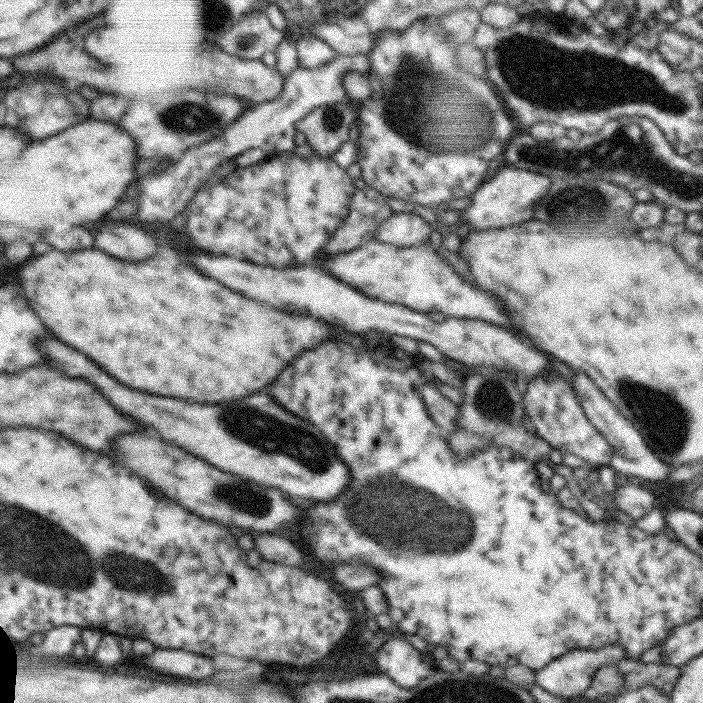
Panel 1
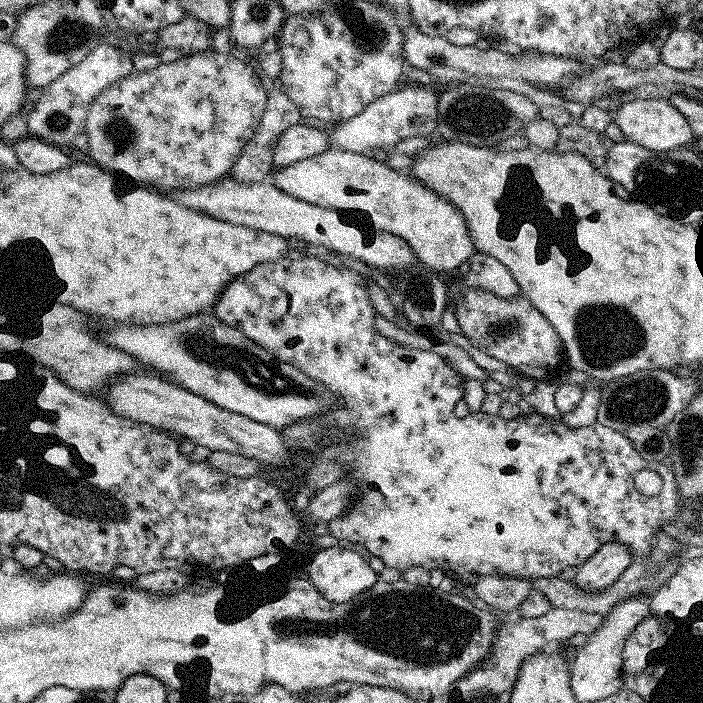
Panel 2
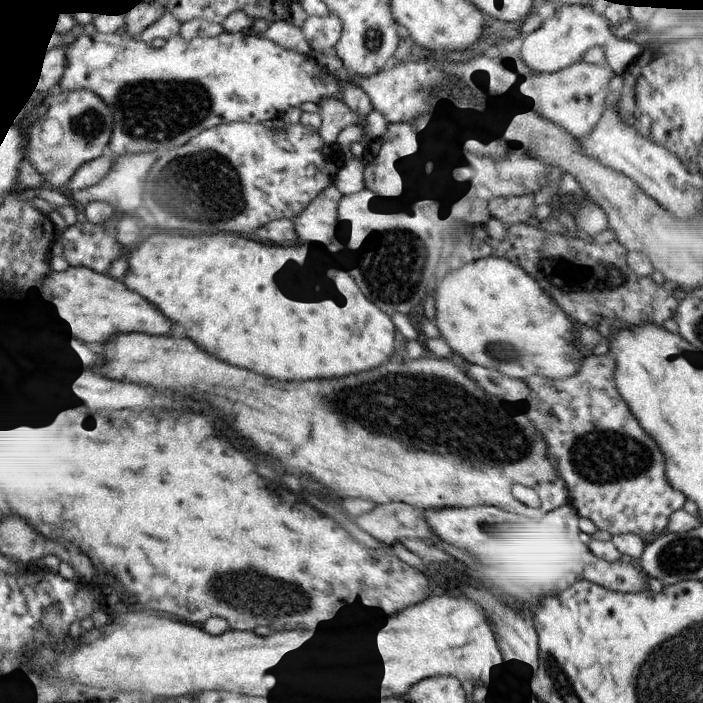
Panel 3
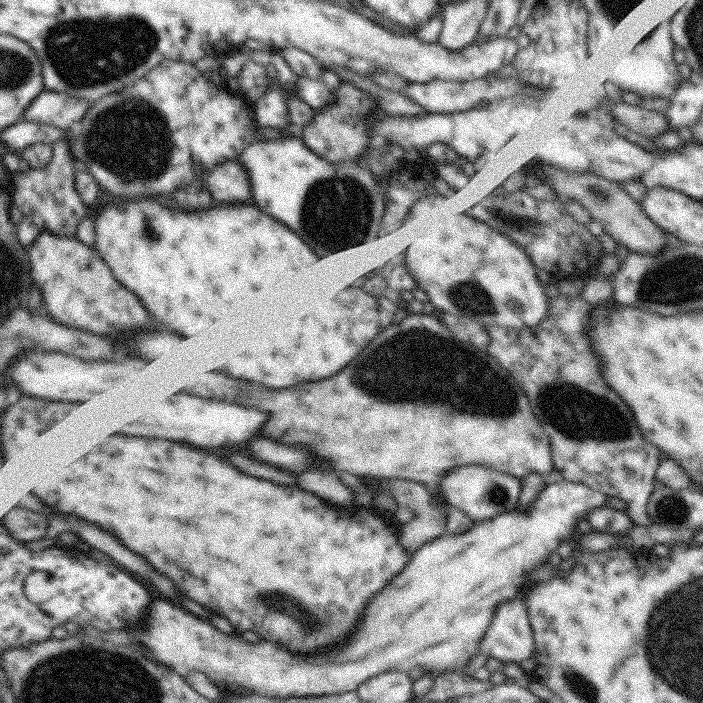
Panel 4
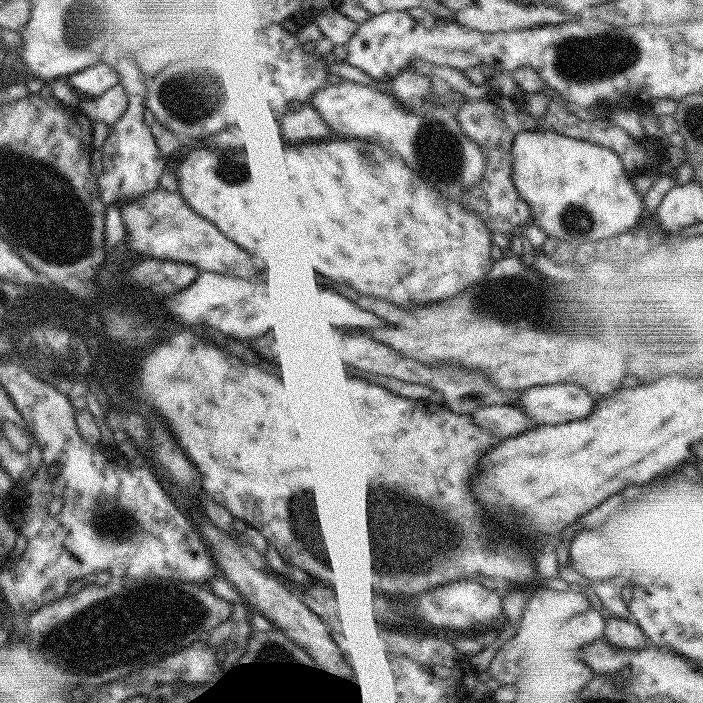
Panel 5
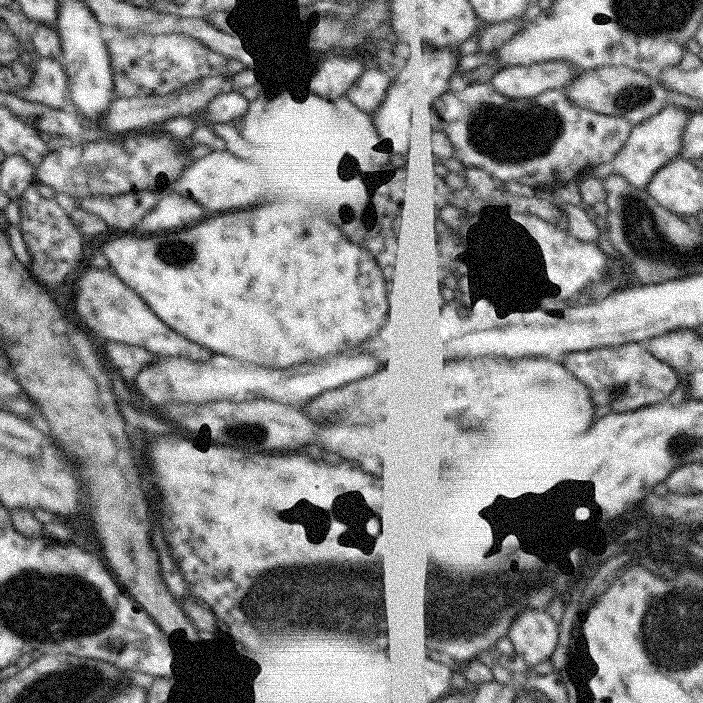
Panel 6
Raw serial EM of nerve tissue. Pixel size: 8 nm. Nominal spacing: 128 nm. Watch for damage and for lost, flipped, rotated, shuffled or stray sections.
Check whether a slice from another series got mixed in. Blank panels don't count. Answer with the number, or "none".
none

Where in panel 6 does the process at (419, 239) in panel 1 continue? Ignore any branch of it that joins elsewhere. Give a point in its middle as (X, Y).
(173, 213)

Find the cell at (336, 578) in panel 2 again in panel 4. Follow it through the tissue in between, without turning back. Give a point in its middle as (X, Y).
(388, 691)

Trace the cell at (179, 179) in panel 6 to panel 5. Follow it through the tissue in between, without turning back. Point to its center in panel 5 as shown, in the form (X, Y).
(434, 146)

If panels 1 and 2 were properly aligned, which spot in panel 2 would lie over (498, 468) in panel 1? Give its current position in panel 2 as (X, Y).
(424, 377)

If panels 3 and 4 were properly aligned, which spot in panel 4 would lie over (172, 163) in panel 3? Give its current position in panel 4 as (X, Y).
(113, 110)

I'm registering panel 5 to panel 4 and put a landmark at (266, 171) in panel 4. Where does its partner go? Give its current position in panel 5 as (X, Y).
(369, 114)

